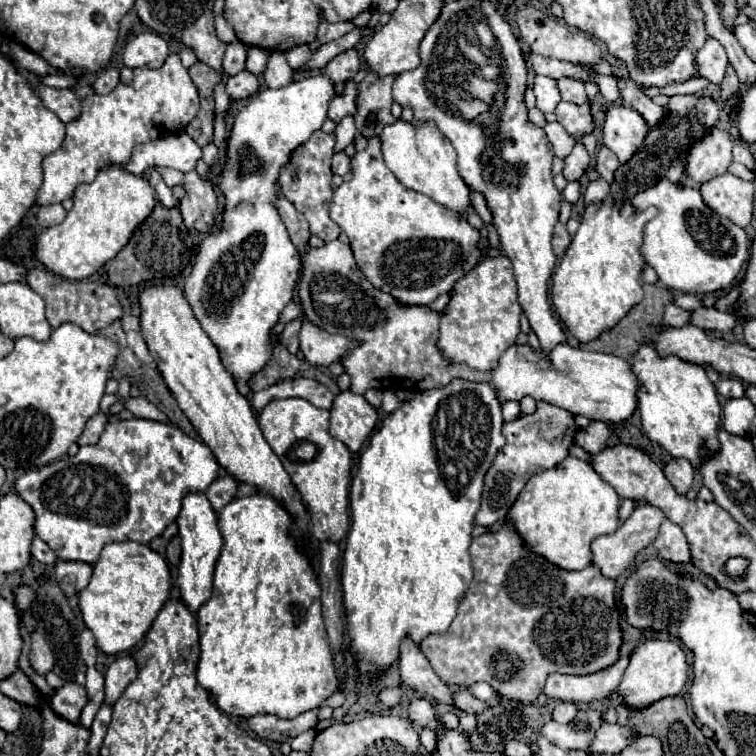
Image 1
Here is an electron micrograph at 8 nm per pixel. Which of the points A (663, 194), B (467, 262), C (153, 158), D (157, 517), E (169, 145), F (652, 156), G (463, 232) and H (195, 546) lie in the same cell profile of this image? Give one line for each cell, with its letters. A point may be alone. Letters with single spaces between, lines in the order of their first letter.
A
B G
C E
D
F
H

